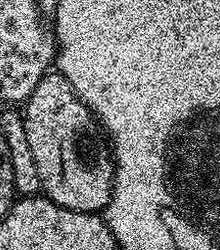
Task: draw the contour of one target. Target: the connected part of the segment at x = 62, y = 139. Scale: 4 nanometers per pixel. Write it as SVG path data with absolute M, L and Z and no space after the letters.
M58 73L43 75L22 108L21 118L29 149L33 149L33 161L37 161L42 194L65 209L102 212L109 205L115 184L113 156L95 116L77 97L67 78Z

